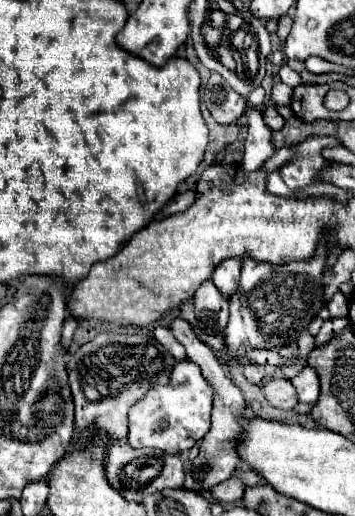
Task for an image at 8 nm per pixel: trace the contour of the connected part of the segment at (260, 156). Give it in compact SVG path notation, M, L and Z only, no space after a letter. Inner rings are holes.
M248 103L244 113L248 117L248 133L244 143L244 159L240 165L244 171L256 171L264 165L266 159L270 159L276 153L276 149L272 145L270 127L264 123L262 113L256 107L250 107Z

